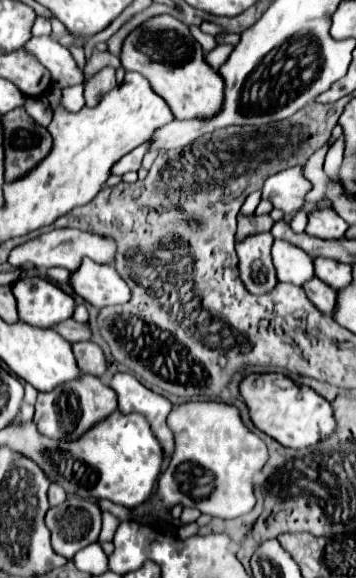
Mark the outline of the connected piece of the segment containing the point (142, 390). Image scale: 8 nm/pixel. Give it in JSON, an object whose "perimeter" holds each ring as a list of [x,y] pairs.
{"perimeter":[[[127,372],[115,374],[111,380],[111,388],[117,392],[119,412],[143,414],[149,420],[153,434],[165,448],[165,458],[169,458],[175,448],[175,436],[167,426],[167,416],[173,410],[173,404],[165,396],[145,388],[133,374]]]}

